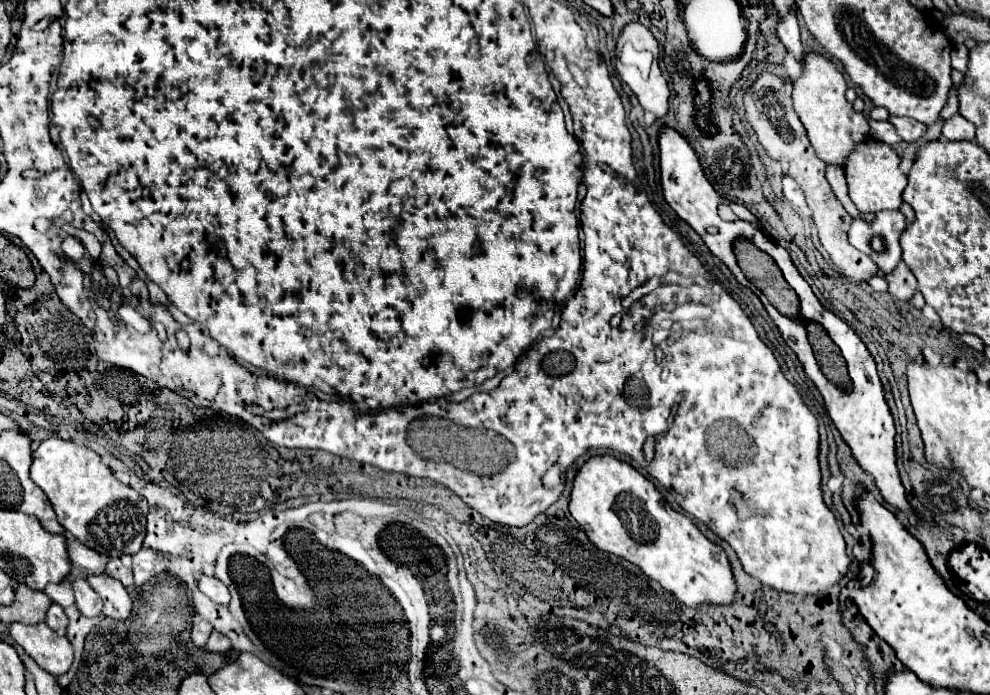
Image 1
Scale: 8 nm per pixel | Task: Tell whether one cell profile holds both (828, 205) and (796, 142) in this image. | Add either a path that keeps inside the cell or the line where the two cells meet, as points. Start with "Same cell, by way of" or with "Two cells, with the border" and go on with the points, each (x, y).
Same cell, by way of (803, 175)

